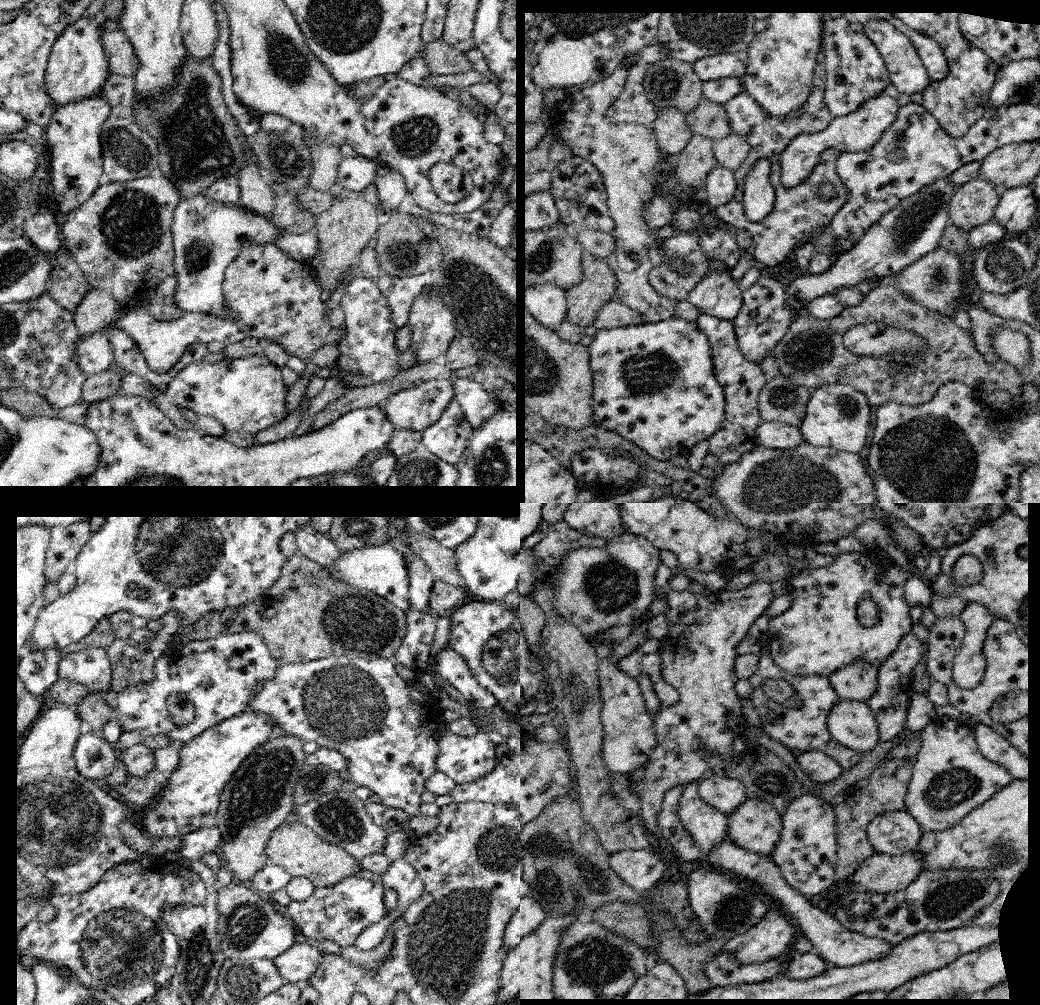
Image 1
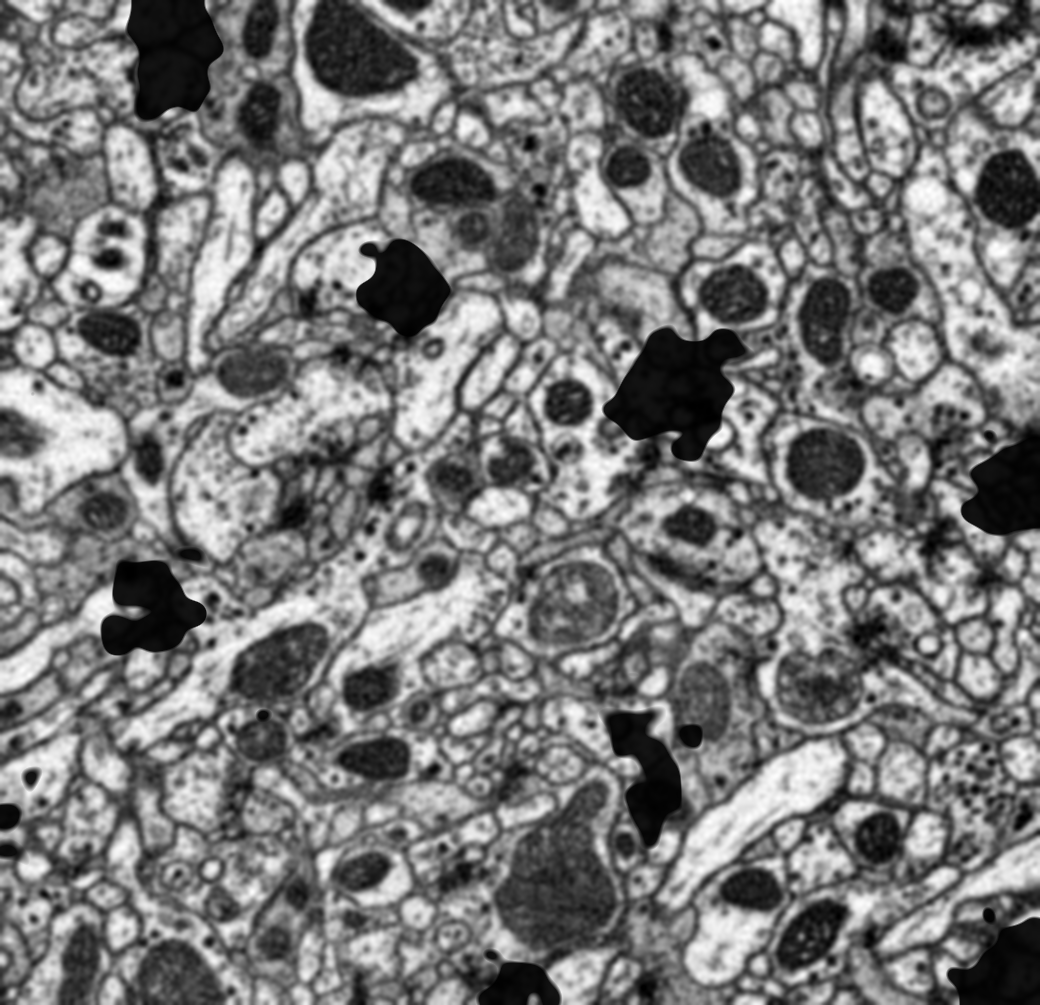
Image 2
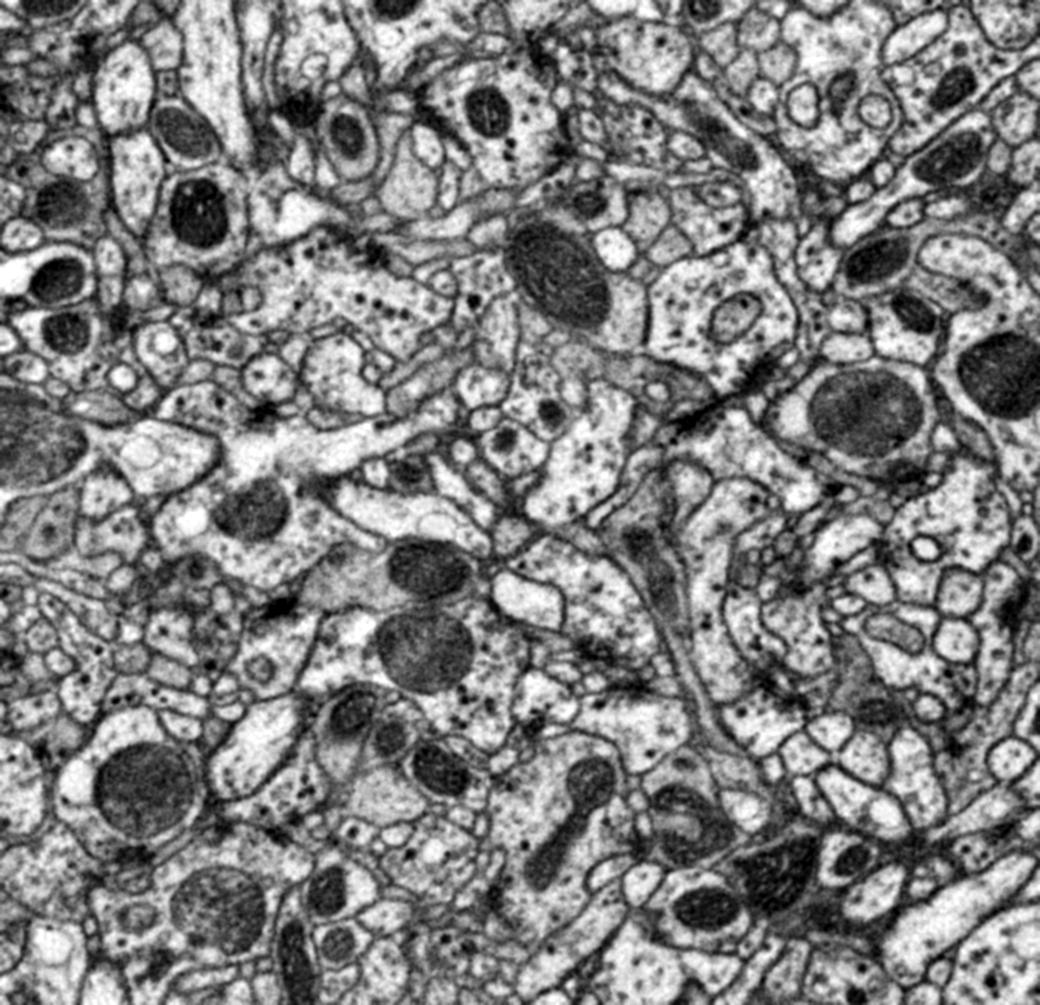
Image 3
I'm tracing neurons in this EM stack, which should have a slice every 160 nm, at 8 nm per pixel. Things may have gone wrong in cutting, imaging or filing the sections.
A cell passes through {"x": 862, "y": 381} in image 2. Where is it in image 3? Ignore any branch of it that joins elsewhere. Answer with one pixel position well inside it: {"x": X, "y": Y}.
{"x": 839, "y": 349}

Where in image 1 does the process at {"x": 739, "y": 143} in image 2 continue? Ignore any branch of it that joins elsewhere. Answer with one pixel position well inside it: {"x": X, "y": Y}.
{"x": 628, "y": 156}

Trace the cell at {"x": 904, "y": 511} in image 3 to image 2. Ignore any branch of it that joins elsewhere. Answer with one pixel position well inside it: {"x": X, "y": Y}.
{"x": 945, "y": 573}

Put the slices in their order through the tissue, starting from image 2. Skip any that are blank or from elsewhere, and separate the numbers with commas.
2, 1, 3

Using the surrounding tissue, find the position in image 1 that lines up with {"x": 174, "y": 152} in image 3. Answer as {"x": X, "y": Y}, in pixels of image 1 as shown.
{"x": 108, "y": 159}

